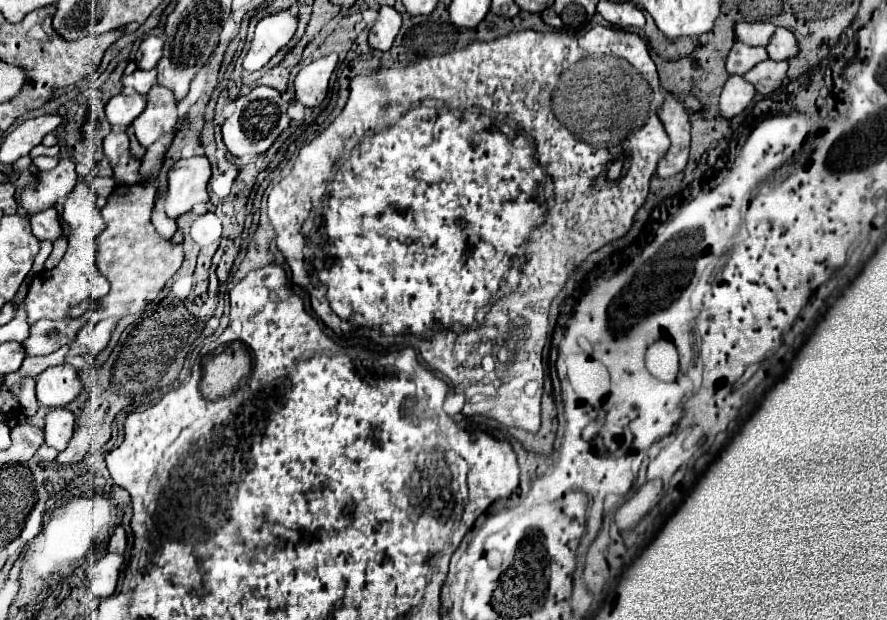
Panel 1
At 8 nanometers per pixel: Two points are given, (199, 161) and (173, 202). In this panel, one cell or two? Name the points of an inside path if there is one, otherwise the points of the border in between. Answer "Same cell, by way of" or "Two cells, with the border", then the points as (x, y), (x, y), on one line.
Same cell, by way of (175, 200)

